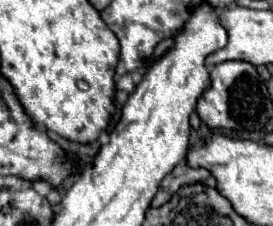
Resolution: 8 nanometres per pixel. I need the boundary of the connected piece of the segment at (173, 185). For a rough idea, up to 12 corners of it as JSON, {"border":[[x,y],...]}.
{"border":[[182,161],[164,177],[150,205],[170,201],[180,187],[210,177]]}

